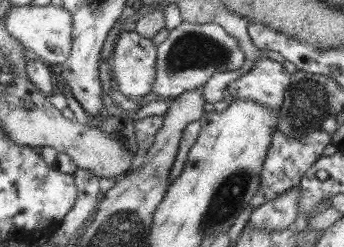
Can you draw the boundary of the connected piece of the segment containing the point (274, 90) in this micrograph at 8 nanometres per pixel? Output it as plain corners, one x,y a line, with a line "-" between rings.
261,57
248,72
230,81
226,89
232,100
251,99
263,107
278,109
289,82
290,74
282,63

